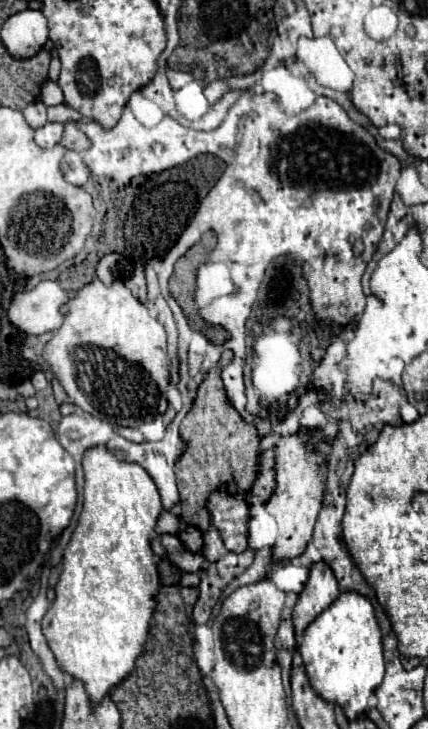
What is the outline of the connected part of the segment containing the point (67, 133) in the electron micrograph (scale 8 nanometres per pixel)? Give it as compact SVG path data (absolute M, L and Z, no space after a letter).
M73 121L63 123L63 139L59 141L65 149L73 149L73 151L85 151L89 147L89 139L83 135L83 131L77 129L77 125Z

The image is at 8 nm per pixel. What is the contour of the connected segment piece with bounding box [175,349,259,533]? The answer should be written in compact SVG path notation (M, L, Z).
M229 349L223 351L219 365L209 369L203 383L197 389L197 399L183 419L179 433L187 445L185 453L175 463L175 475L177 475L177 487L181 495L181 523L193 525L201 533L205 533L211 525L209 513L207 513L207 497L213 491L225 489L231 495L247 493L257 477L257 447L259 437L253 425L247 425L241 415L229 405L225 397L225 387L221 381L221 367L225 367L233 359L233 353Z

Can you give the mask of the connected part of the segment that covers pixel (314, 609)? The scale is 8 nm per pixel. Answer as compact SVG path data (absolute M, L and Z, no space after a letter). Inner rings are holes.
M325 563L313 565L309 579L305 583L305 589L299 593L299 599L293 609L293 625L295 633L303 635L303 631L309 627L309 623L321 615L337 597L339 597L339 585L333 575L333 571Z

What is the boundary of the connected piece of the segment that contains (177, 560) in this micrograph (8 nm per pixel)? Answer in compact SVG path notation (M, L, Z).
M169 533L157 535L155 539L151 539L151 549L153 549L155 555L169 559L173 565L177 565L183 571L197 573L201 569L201 563L205 561L201 553L199 555L191 555L191 551L187 551L179 543L177 535L169 535Z

